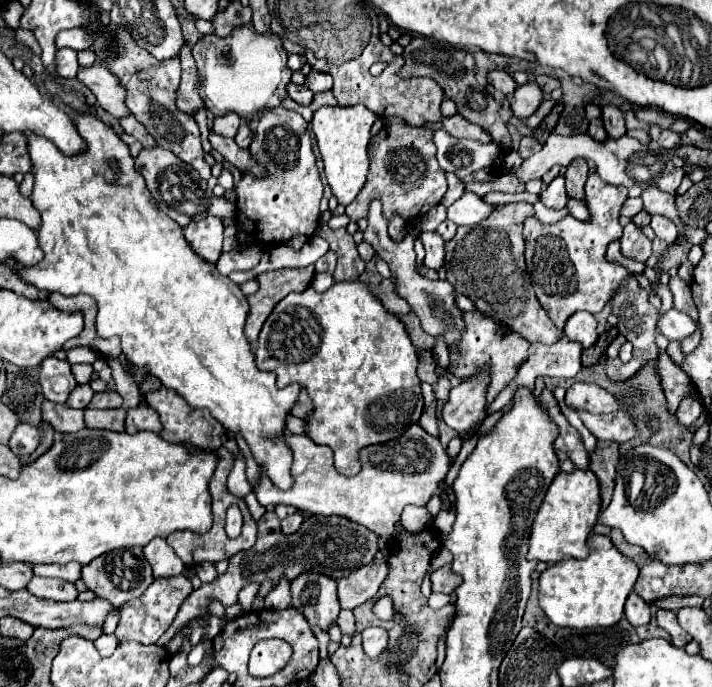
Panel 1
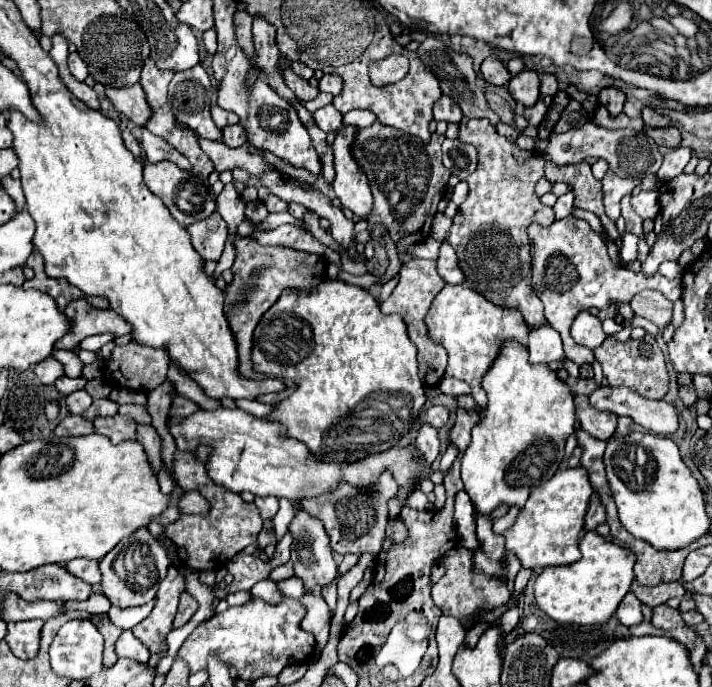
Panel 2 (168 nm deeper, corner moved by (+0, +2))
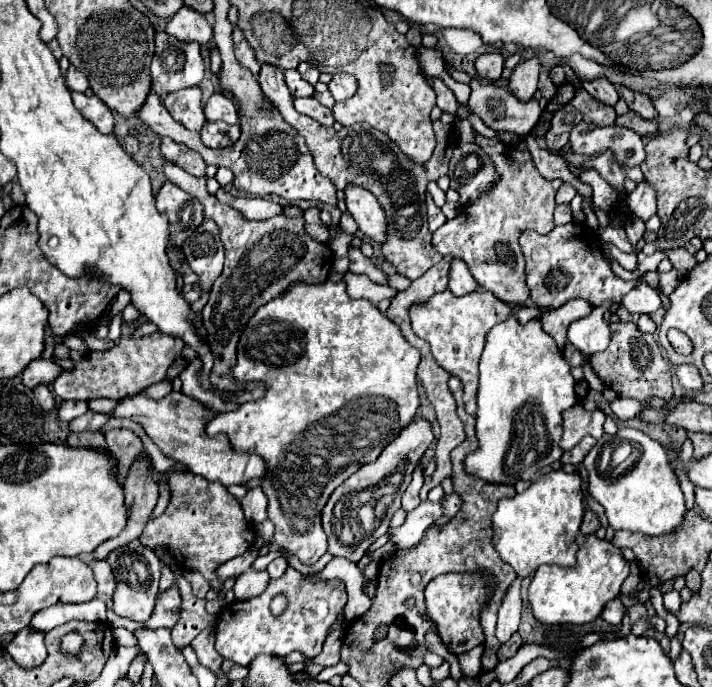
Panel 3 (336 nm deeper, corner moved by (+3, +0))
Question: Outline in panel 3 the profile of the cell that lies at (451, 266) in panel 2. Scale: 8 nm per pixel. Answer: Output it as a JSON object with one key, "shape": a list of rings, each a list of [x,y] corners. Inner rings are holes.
{"shape":[[[452,258],[450,272],[448,272],[448,290],[452,290],[456,296],[464,296],[466,292],[474,292],[478,288],[476,280],[472,280],[472,274],[468,272],[468,266],[464,260]]]}

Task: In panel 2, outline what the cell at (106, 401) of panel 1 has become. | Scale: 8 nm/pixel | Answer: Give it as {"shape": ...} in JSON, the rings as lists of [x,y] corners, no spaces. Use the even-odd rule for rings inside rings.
{"shape":[[[101,398],[101,400],[93,400],[93,404],[89,406],[89,410],[85,410],[81,416],[87,418],[87,420],[95,420],[97,416],[115,416],[117,414],[117,404],[107,400],[107,398]]]}

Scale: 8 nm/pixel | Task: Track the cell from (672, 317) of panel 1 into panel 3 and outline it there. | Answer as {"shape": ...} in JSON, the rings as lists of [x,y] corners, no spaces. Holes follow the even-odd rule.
{"shape":[[[638,284],[636,290],[624,296],[622,304],[630,314],[654,314],[662,306],[662,300],[658,290],[648,288],[646,284]]]}

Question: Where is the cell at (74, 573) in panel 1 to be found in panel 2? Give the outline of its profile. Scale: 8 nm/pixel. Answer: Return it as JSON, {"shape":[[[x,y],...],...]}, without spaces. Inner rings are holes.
{"shape":[[[75,558],[75,560],[67,562],[67,564],[65,564],[65,568],[67,568],[73,576],[77,576],[77,578],[81,578],[81,580],[89,582],[89,584],[99,584],[99,582],[101,582],[101,574],[99,574],[99,560]]]}

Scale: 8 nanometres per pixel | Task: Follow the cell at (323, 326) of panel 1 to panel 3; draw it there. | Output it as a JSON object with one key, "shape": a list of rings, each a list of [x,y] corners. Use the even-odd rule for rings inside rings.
{"shape":[[[326,280],[324,284],[304,284],[304,282],[296,282],[292,284],[282,296],[278,296],[276,300],[270,300],[268,304],[264,304],[262,308],[258,308],[258,312],[252,316],[252,320],[248,322],[248,326],[244,328],[240,342],[238,342],[238,364],[234,366],[234,376],[238,380],[250,382],[250,380],[264,380],[268,386],[268,392],[264,398],[256,400],[256,402],[248,402],[242,404],[238,410],[234,412],[224,412],[218,414],[212,422],[208,422],[206,426],[206,434],[216,436],[218,432],[226,432],[232,440],[232,446],[236,450],[248,450],[248,452],[258,452],[258,456],[262,456],[268,462],[268,474],[262,480],[262,490],[268,496],[268,516],[276,526],[274,532],[274,542],[278,546],[284,546],[286,550],[290,550],[302,564],[306,566],[314,566],[326,552],[326,536],[322,530],[322,522],[320,522],[320,512],[328,500],[328,496],[332,494],[334,488],[338,488],[348,476],[352,476],[362,464],[374,462],[380,452],[402,432],[402,428],[406,424],[410,424],[416,416],[416,410],[420,408],[420,398],[418,398],[418,390],[416,390],[416,368],[420,362],[420,352],[416,352],[414,346],[410,346],[400,328],[390,322],[372,302],[368,300],[352,300],[346,294],[346,284],[344,282],[330,282]]]}

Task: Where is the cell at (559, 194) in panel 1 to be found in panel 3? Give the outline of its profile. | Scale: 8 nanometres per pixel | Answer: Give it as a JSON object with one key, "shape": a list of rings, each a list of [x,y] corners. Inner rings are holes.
{"shape":[[[560,204],[554,210],[554,224],[568,224],[572,222],[572,208],[570,204]]]}

